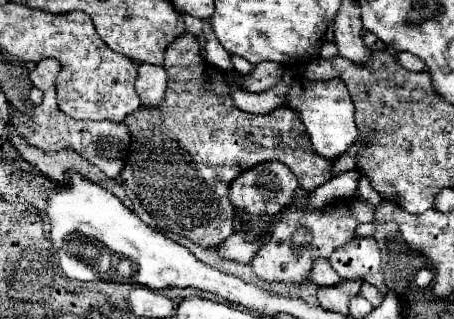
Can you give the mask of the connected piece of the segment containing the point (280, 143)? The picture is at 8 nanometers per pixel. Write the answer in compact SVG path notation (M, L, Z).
M185 32L169 44L163 68L169 76L163 104L159 108L139 108L123 120L131 130L131 148L125 170L119 176L119 184L127 186L141 198L145 210L157 220L159 228L183 234L203 248L217 248L223 240L227 240L233 234L233 204L229 200L229 186L237 178L235 172L247 172L249 168L267 160L277 160L291 168L305 192L313 192L317 186L331 180L331 160L319 156L311 148L309 136L297 112L283 107L277 108L271 114L254 115L233 105L227 84L251 84L251 92L267 90L281 80L281 64L259 62L245 76L237 76L233 70L221 72L201 58L197 38Z

